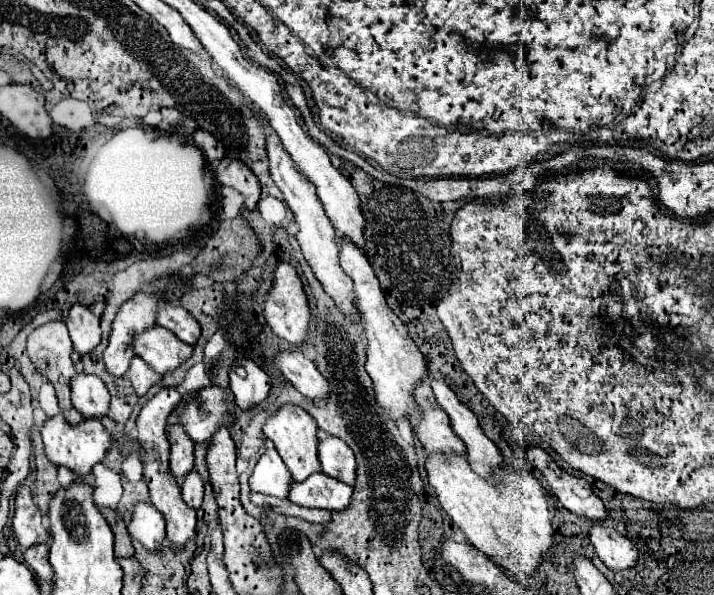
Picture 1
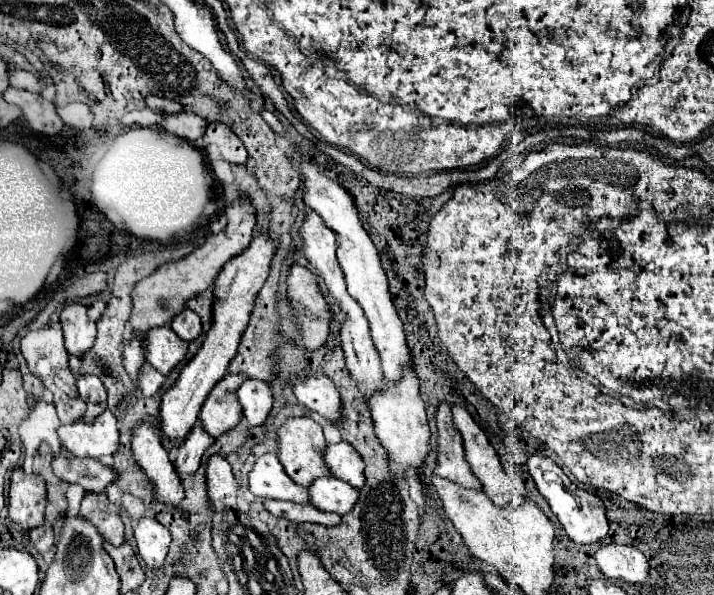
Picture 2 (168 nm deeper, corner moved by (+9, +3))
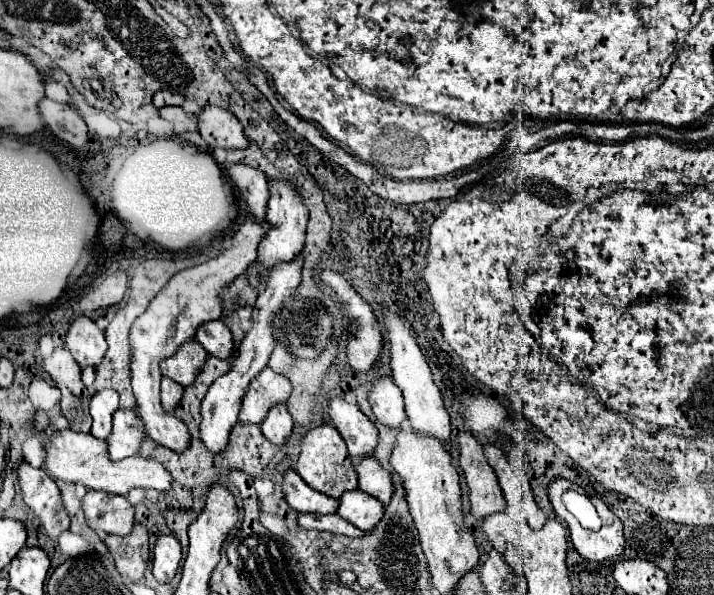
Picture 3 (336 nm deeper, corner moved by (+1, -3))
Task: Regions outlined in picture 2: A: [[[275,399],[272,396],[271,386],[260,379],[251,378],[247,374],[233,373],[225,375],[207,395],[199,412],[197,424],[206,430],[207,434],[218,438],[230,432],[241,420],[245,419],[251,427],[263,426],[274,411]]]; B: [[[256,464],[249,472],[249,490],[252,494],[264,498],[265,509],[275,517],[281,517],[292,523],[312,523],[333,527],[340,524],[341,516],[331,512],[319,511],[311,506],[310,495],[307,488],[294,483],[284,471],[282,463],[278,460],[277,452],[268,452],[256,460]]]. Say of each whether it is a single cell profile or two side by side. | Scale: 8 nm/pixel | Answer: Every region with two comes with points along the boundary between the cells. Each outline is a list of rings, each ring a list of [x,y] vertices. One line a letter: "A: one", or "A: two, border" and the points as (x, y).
A: two, border (250, 379), (247, 379), (236, 391), (238, 405), (242, 409), (244, 418)
B: two, border (265, 500), (267, 498), (275, 498), (308, 504)

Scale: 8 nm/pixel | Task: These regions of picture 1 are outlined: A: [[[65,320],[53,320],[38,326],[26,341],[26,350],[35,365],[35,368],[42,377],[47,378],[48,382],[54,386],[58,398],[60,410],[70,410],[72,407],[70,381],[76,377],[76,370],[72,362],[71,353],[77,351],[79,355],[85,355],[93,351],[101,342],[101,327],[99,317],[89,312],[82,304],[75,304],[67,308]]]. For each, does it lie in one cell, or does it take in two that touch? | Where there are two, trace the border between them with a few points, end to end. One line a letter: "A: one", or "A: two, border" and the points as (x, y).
A: two, border (65, 320), (68, 335), (74, 350)

